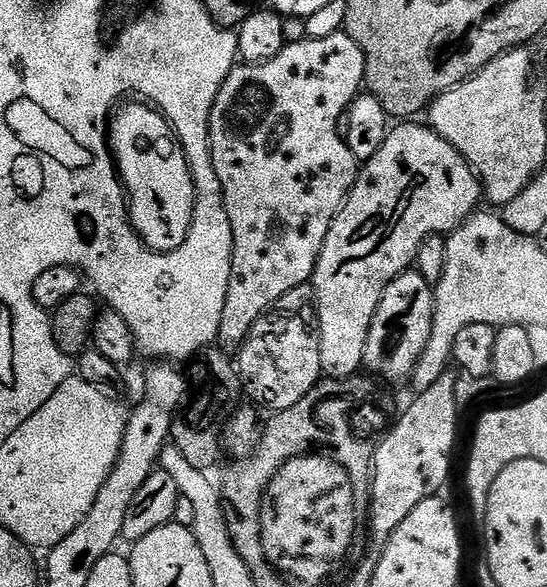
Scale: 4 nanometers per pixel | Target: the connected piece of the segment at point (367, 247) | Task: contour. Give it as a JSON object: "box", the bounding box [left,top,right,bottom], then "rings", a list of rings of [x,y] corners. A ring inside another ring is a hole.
{"box":[313,121,482,379],"rings":[[[405,121],[395,126],[388,132],[385,143],[378,149],[377,154],[373,155],[361,168],[358,179],[354,187],[347,193],[347,199],[343,203],[343,208],[336,215],[334,223],[329,227],[329,235],[321,247],[319,262],[315,264],[315,275],[313,278],[313,296],[317,306],[317,328],[319,331],[319,350],[321,351],[321,363],[323,372],[328,378],[342,379],[344,377],[354,377],[364,368],[363,352],[367,346],[367,336],[371,330],[371,324],[375,318],[377,307],[383,298],[385,287],[393,283],[402,273],[408,272],[416,264],[416,257],[422,243],[431,234],[450,235],[466,217],[471,216],[478,208],[478,201],[482,200],[482,182],[468,167],[464,159],[454,147],[429,125],[417,124],[417,121]]]}

